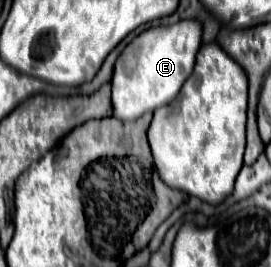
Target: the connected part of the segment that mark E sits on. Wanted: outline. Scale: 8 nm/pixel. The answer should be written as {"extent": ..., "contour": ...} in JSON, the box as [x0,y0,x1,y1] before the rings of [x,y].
{"extent":[113,19,201,121],"contour":[[[183,19],[175,25],[151,27],[139,33],[119,55],[115,63],[113,85],[113,117],[133,121],[145,111],[171,103],[185,79],[191,75],[195,55],[201,47],[201,23],[197,19]]]}

